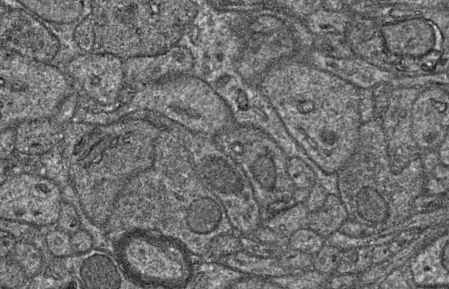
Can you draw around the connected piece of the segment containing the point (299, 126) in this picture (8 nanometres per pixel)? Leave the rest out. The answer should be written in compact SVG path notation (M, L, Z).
M289 57L278 60L267 69L258 89L275 109L290 136L326 174L338 173L349 162L356 150L362 124L357 87L336 75L313 67L301 58Z

